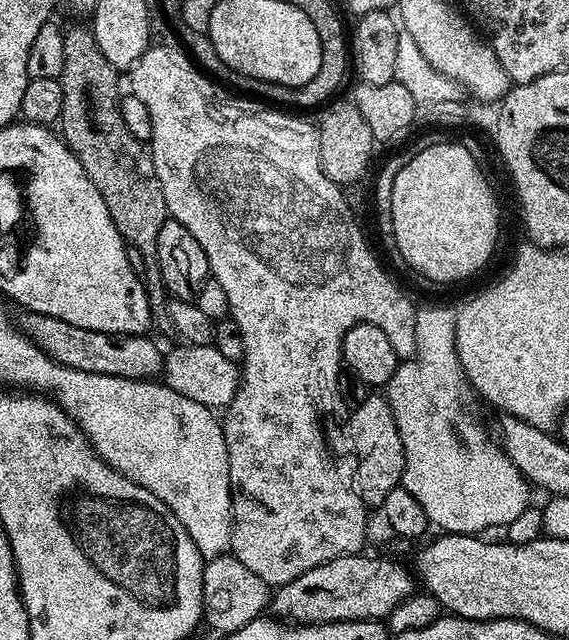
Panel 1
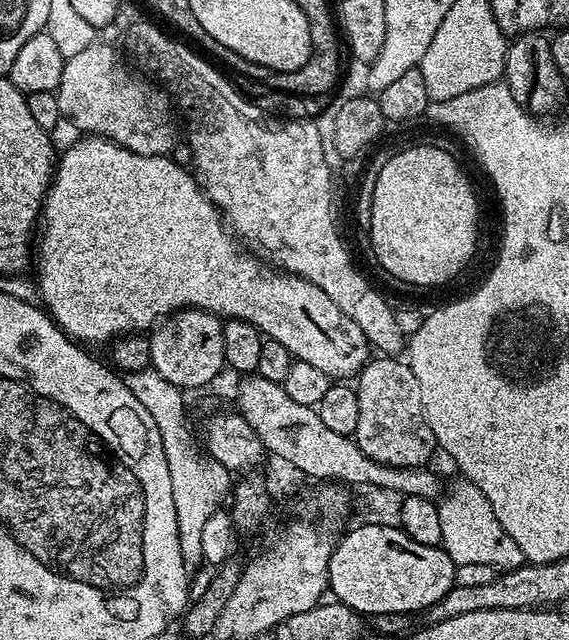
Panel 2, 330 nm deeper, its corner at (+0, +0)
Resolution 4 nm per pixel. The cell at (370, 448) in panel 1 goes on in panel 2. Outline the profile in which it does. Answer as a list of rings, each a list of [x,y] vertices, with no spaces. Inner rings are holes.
[[[388,354],[369,359],[355,377],[358,430],[354,439],[362,451],[374,458],[374,462],[399,468],[422,468],[429,463],[428,459],[432,451],[437,451],[438,445],[424,417],[418,378],[407,362],[396,359],[400,358]]]

